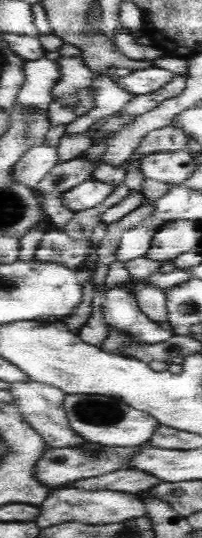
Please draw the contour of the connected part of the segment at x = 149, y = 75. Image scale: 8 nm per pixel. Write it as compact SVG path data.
M161 67L134 71L120 81L127 90L136 95L152 94L175 79L176 74Z

